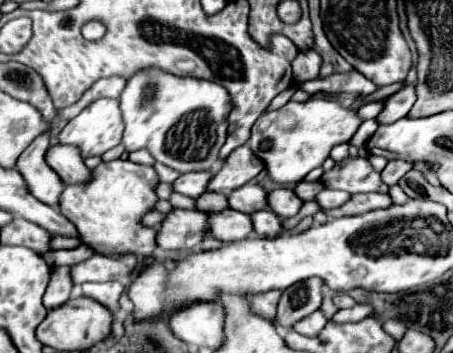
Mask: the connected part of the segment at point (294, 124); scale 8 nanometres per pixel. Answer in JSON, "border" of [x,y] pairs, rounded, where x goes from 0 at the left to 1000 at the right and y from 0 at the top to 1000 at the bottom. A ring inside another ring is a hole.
{"border":[[[684,275],[671,292],[636,286],[627,303],[587,314],[570,331],[556,388],[547,394],[547,416],[587,462],[587,479],[605,513],[645,524],[667,513],[689,479],[706,473],[724,450],[737,411],[773,399],[795,348],[799,343],[781,309],[764,309],[737,280]]]}

